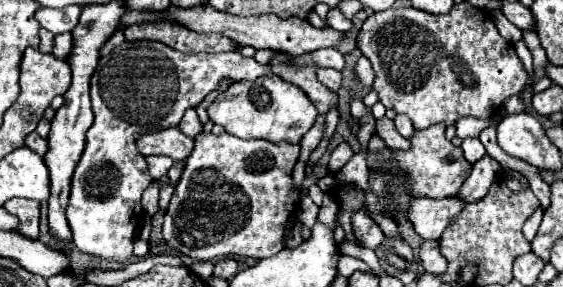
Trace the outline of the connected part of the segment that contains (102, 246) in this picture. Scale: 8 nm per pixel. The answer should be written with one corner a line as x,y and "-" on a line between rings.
124,40
110,54
100,56
98,66
90,80
90,100
92,100
94,122
90,130
86,132
86,146
84,146
80,164
76,164
76,170
72,176
70,200
66,208
66,220
72,230
74,244
82,252
88,252
106,262
114,262
114,264
132,262
134,260
132,242
143,222
144,212
140,206
140,198
142,198
142,192
152,182
146,158
140,154
136,140
144,134
178,126
184,112
188,108
196,108
212,90
218,90
218,84
222,80
228,80
230,84
236,84
240,80
256,80
258,76
264,76
268,70
270,70
268,64
262,66
254,58
240,56
240,52
182,54
178,50
168,48
162,42
148,42
148,40
136,40
136,42

